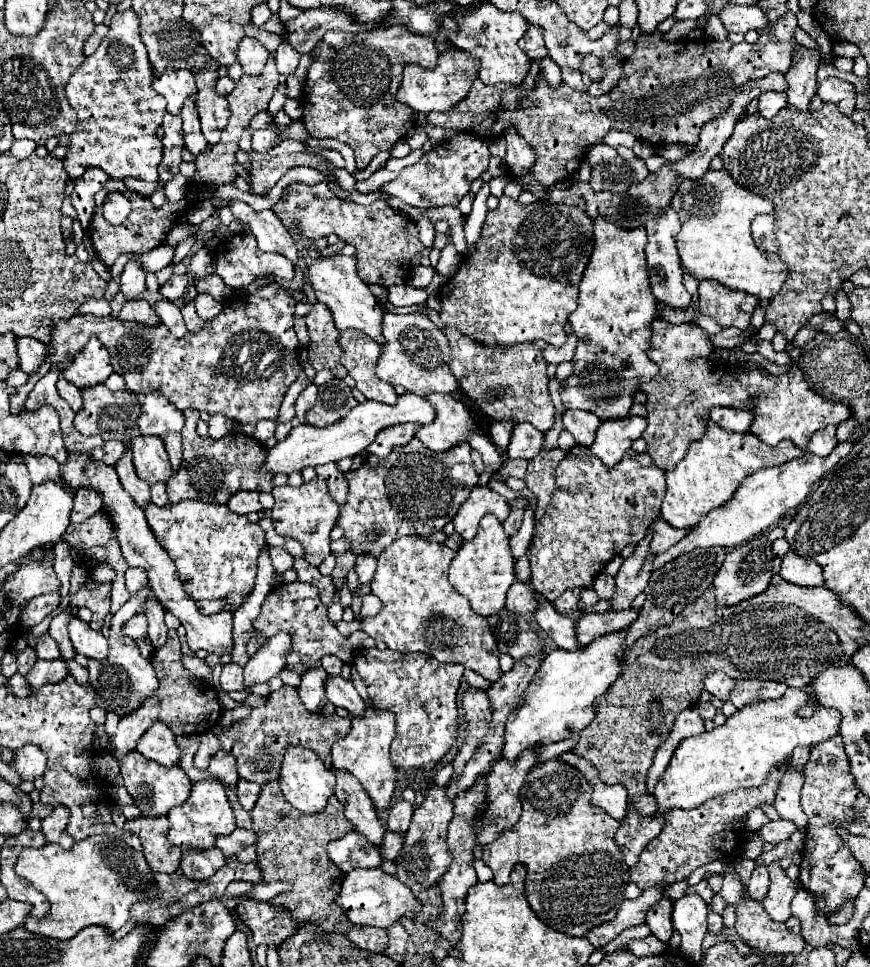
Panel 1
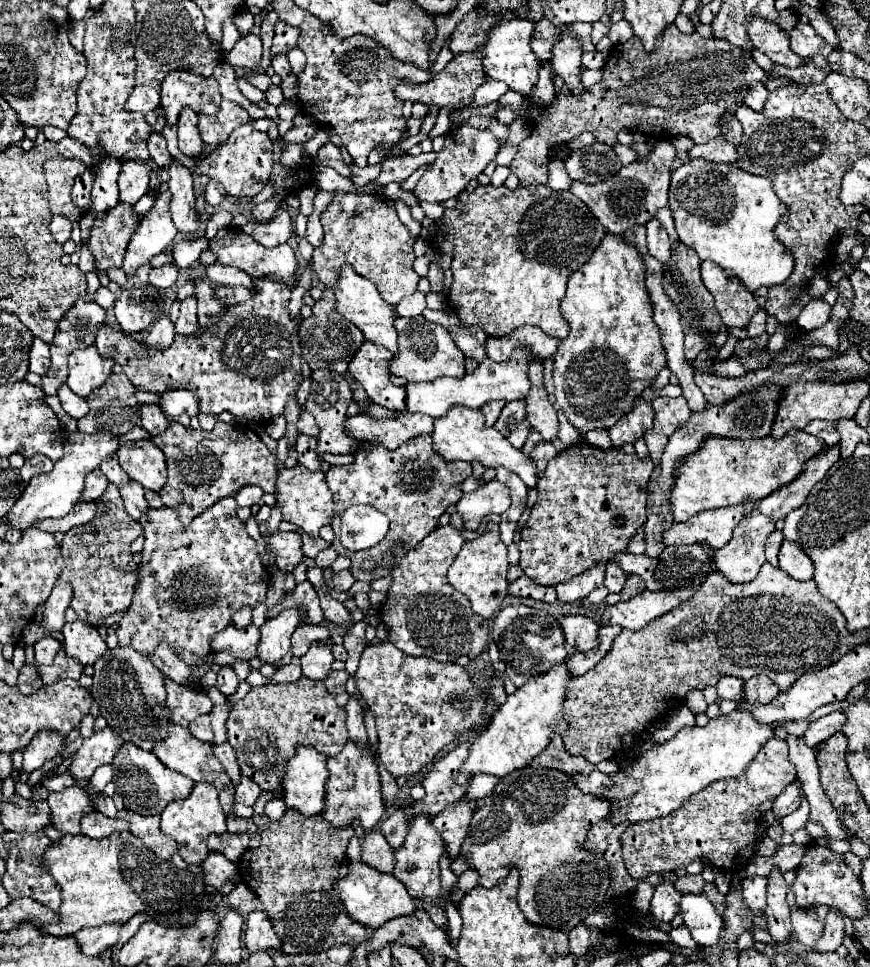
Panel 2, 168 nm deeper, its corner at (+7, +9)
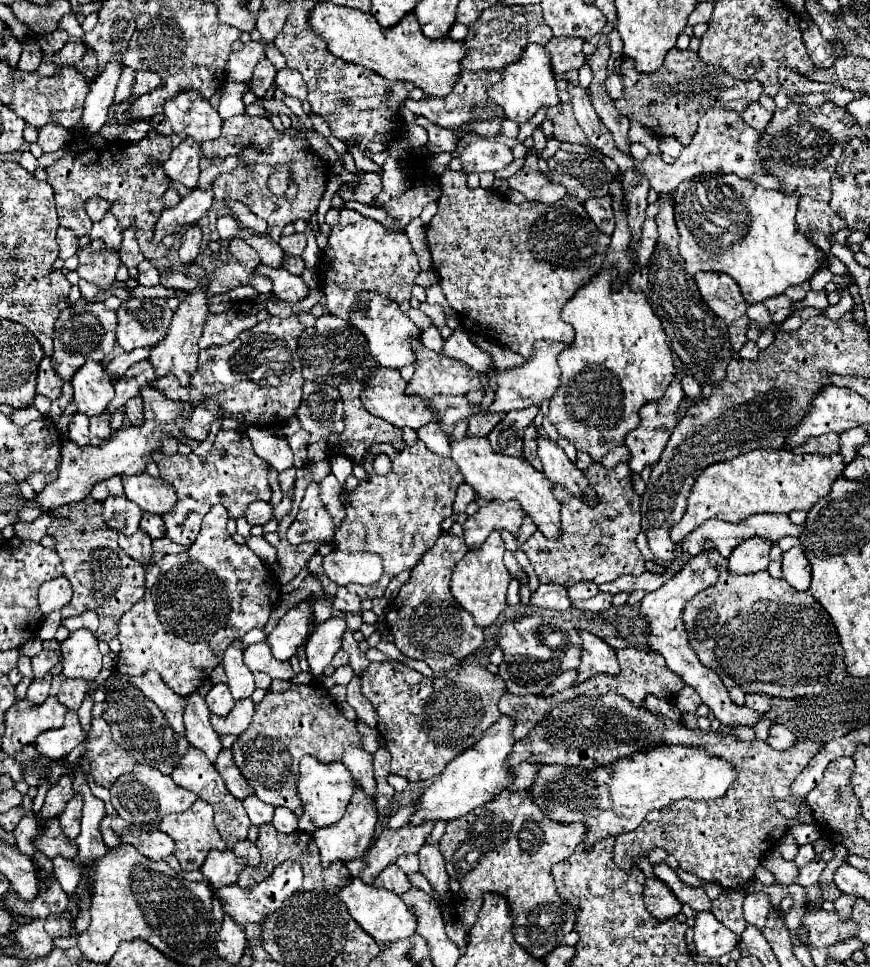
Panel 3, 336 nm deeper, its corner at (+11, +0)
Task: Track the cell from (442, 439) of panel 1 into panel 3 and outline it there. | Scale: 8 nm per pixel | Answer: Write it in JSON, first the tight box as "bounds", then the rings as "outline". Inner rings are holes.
{"bounds":[451,436,561,538],"outline":[[[463,436],[461,440],[451,440],[451,458],[455,460],[459,472],[463,474],[463,480],[481,496],[481,498],[491,498],[499,502],[507,500],[517,500],[527,514],[531,514],[533,522],[539,526],[539,530],[549,536],[557,538],[559,536],[559,510],[561,504],[555,500],[551,494],[551,480],[545,478],[543,472],[531,468],[527,460],[503,456],[495,452],[489,444],[487,438],[481,436]]]}

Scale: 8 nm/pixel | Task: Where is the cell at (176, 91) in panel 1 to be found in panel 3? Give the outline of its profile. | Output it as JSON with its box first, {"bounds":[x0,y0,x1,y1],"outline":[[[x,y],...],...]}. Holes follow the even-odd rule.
{"bounds":[163,92,221,142],"outline":[[[179,92],[163,104],[163,114],[179,138],[191,136],[197,142],[213,140],[221,134],[219,112],[199,92]]]}

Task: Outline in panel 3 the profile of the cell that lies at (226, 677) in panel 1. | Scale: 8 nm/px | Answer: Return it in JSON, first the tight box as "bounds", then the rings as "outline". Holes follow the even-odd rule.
{"bounds":[205,684,235,716],"outline":[[[215,684],[209,690],[209,694],[205,696],[205,700],[207,700],[209,710],[215,712],[215,714],[219,714],[219,716],[227,716],[231,712],[233,704],[235,704],[235,700],[233,700],[231,690],[229,690],[227,684]]]}

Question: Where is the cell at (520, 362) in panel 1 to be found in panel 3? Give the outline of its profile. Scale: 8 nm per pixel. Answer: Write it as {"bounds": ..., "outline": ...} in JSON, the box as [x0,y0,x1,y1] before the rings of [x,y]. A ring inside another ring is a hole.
{"bounds":[533,412,595,502],"outline":[[[539,412],[533,420],[535,430],[537,430],[537,444],[539,444],[539,458],[543,462],[543,472],[553,484],[563,484],[569,492],[573,494],[583,494],[589,498],[589,502],[595,502],[595,492],[587,486],[587,480],[583,478],[581,470],[565,456],[561,446],[553,442],[549,436],[541,434],[541,424],[543,424],[543,414]]]}

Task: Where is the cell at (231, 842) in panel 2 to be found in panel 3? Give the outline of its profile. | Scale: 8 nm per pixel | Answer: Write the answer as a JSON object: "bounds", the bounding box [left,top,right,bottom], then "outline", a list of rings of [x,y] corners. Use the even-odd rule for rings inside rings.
{"bounds":[201,850,247,888],"outline":[[[211,850],[201,866],[201,872],[213,884],[213,888],[221,888],[225,884],[237,882],[239,872],[245,866],[247,860],[235,856],[231,850]]]}

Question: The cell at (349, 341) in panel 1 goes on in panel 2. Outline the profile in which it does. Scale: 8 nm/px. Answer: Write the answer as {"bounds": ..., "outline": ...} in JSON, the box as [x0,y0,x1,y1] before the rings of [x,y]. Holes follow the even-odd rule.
{"bounds":[349,341,407,411],"outline":[[[367,341],[357,351],[355,359],[351,359],[349,373],[361,383],[361,387],[367,391],[373,403],[389,411],[405,411],[407,391],[405,387],[393,385],[389,379],[391,377],[389,373],[391,357],[393,357],[391,351]]]}

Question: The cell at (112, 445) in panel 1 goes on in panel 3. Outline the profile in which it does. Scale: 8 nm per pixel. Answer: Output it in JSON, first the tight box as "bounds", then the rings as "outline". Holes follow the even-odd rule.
{"bounds":[103,496,141,536],"outline":[[[109,496],[103,502],[103,518],[109,528],[123,530],[127,536],[139,528],[141,508],[123,496]]]}

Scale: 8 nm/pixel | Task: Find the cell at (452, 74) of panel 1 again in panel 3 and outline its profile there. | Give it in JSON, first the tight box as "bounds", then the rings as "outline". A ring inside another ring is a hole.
{"bounds":[403,70,505,136],"outline":[[[463,70],[447,98],[423,98],[417,102],[407,98],[403,104],[415,116],[425,116],[427,120],[431,120],[433,124],[437,124],[441,128],[467,126],[471,132],[477,132],[481,136],[495,136],[495,134],[499,134],[501,120],[505,118],[503,110],[487,96],[487,88],[495,82],[499,82],[499,72],[495,72],[495,70],[479,70],[479,72]]]}

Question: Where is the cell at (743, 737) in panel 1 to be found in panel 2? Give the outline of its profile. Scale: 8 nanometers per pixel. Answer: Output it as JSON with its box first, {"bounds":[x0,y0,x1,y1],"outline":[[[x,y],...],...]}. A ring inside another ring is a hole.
{"bounds":[571,711,777,823],"outline":[[[733,711],[731,715],[721,715],[711,719],[705,727],[685,727],[673,739],[657,743],[655,747],[641,753],[639,759],[631,761],[625,769],[605,775],[601,771],[591,771],[585,775],[571,775],[575,787],[585,795],[595,795],[611,803],[611,823],[639,823],[669,815],[693,793],[703,791],[713,781],[739,777],[751,759],[759,753],[759,747],[773,737],[777,725],[761,725],[743,715],[743,711]]]}

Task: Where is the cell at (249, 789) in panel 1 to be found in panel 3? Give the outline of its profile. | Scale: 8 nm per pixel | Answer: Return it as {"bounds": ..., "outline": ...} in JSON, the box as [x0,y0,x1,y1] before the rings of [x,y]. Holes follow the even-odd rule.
{"bounds":[243,794,275,826],"outline":[[[255,794],[247,796],[247,800],[243,800],[243,806],[245,806],[245,812],[247,812],[247,816],[249,816],[253,826],[261,826],[265,822],[271,822],[271,818],[273,818],[275,808],[265,804],[265,802],[261,802]]]}

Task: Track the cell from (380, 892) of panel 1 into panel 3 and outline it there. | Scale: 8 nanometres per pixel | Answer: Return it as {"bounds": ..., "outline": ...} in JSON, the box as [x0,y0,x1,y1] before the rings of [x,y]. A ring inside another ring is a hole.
{"bounds":[339,878,417,944],"outline":[[[353,878],[345,888],[339,890],[339,898],[345,902],[345,906],[347,906],[349,914],[355,918],[355,922],[369,936],[373,936],[379,944],[395,942],[395,940],[401,940],[401,938],[407,938],[407,936],[415,934],[415,928],[417,928],[415,916],[409,912],[409,908],[401,900],[401,896],[387,890],[387,888],[365,884],[363,880]]]}

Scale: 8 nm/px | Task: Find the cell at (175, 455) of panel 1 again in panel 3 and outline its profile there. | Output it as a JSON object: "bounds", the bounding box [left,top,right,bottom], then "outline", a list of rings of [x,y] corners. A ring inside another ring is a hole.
{"bounds":[125,396,143,424],"outline":[[[135,396],[131,398],[127,404],[125,404],[125,414],[127,418],[131,420],[131,424],[143,424],[143,402],[141,402],[141,396]]]}

